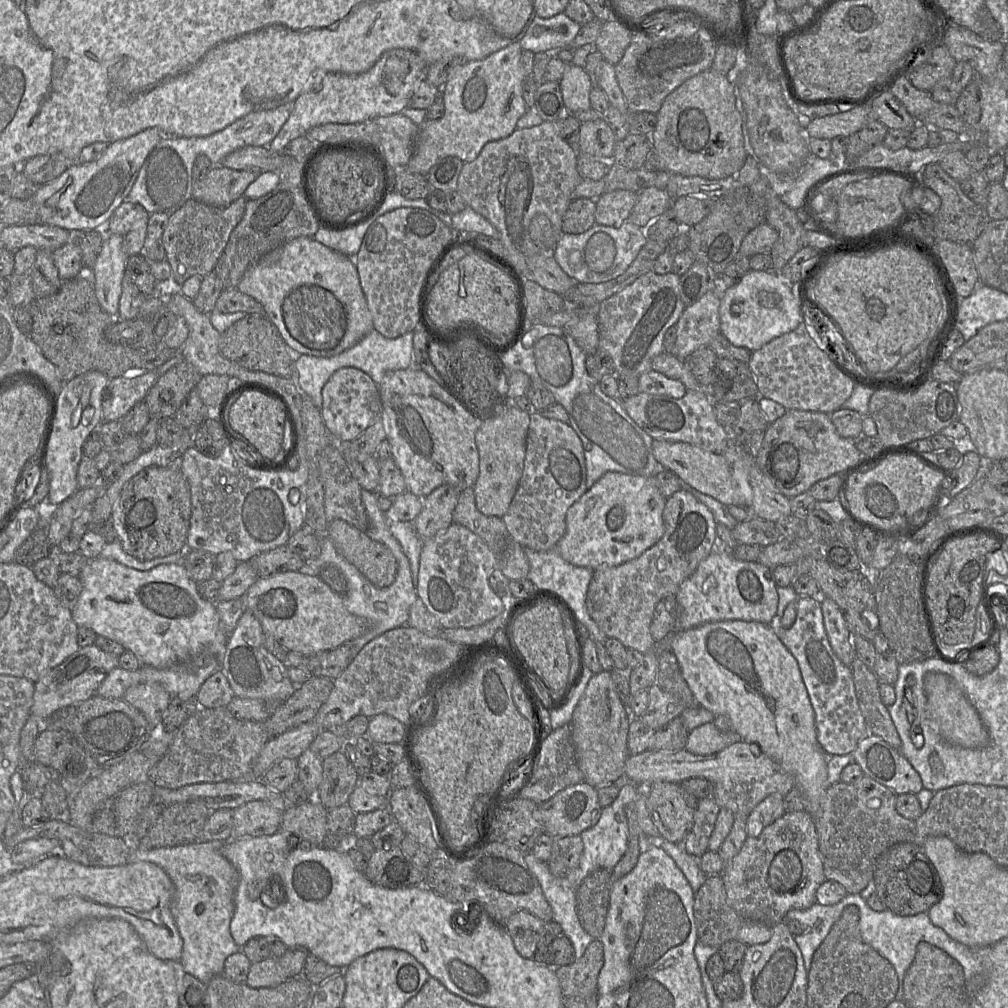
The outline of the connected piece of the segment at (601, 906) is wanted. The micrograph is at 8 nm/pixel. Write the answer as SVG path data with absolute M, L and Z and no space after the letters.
M600 868L590 873L576 892L576 912L583 929L599 940L605 927L610 893L612 870Z

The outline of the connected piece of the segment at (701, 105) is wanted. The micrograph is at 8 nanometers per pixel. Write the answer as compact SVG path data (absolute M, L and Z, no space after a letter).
M709 68L687 79L664 99L656 116L656 128L650 135L652 151L662 158L665 170L684 176L723 179L743 167L748 153L742 133L742 117L736 108L736 87L726 75Z

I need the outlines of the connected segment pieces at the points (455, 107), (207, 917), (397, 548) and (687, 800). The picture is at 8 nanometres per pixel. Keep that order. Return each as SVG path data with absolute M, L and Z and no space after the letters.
M519 42L494 52L481 60L467 61L456 66L441 88L444 100L444 114L440 119L425 121L419 126L413 154L403 169L427 176L430 169L441 159L457 157L464 163L474 161L485 144L508 137L517 129L517 121L528 110L522 90L525 75L522 67L522 47Z
M136 834L121 838L132 848L132 860L158 865L173 883L171 911L183 939L183 951L177 963L179 973L191 974L206 984L214 976L223 974L226 958L242 949L230 932L239 875L221 853L225 841L196 840L189 844L141 850L138 848L139 837Z
M365 489L361 491L361 498L365 506L369 527L366 534L374 541L386 545L394 555L397 562L397 574L394 582L385 588L374 586L353 564L341 556L329 537L322 539L321 553L312 561L306 561L305 566L299 571L309 575L319 576L319 571L324 565L334 565L341 570L347 580L347 591L343 596L347 610L367 622L367 631L348 644L352 649L353 657L374 638L381 634L402 627L407 624L410 608L418 598L417 583L419 574L420 554L423 541L417 534L414 522L401 521L397 518L394 507L384 512L377 503L377 492L370 492Z
M657 782L646 788L648 815L661 837L681 844L693 825L697 800L680 783Z

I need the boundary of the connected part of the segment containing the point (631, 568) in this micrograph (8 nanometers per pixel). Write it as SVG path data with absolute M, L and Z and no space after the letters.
M687 490L677 491L666 499L663 521L664 535L639 557L617 566L595 568L586 594L588 613L606 636L618 639L625 648L635 649L643 655L651 652L655 646L650 625L657 603L668 595L675 595L680 585L695 572L699 563L710 554L718 543L716 521L712 513Z

